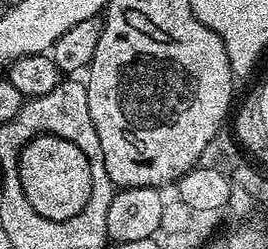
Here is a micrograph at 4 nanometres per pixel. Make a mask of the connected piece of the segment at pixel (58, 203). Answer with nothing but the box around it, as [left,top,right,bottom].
[17,132,89,220]

